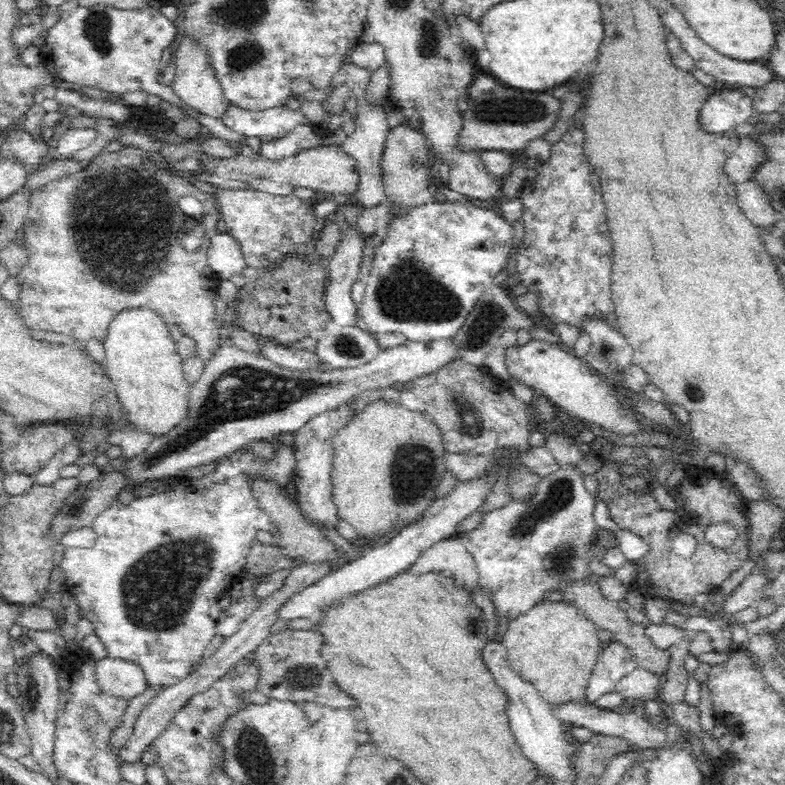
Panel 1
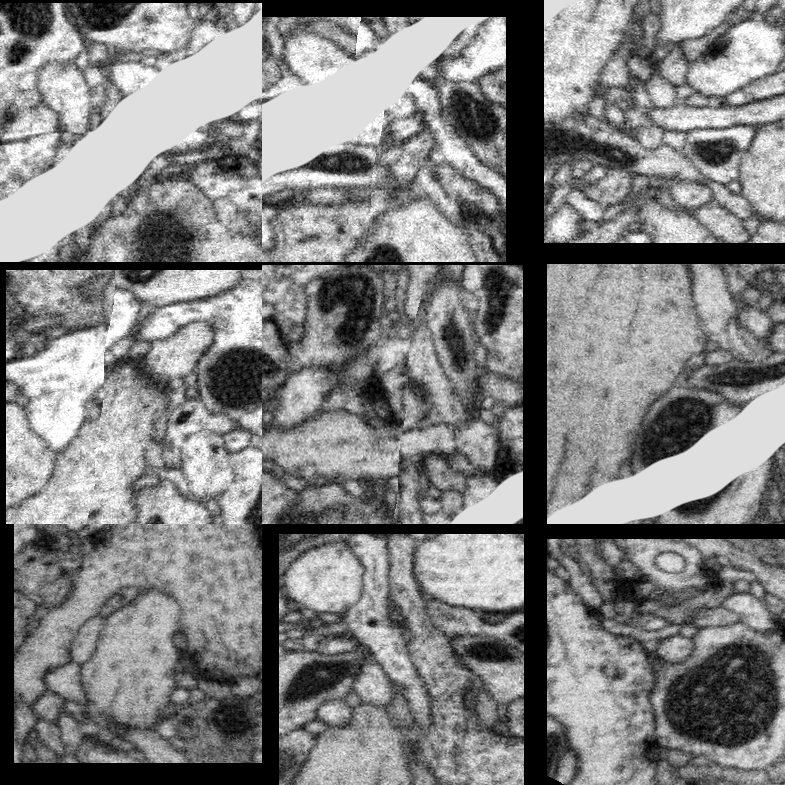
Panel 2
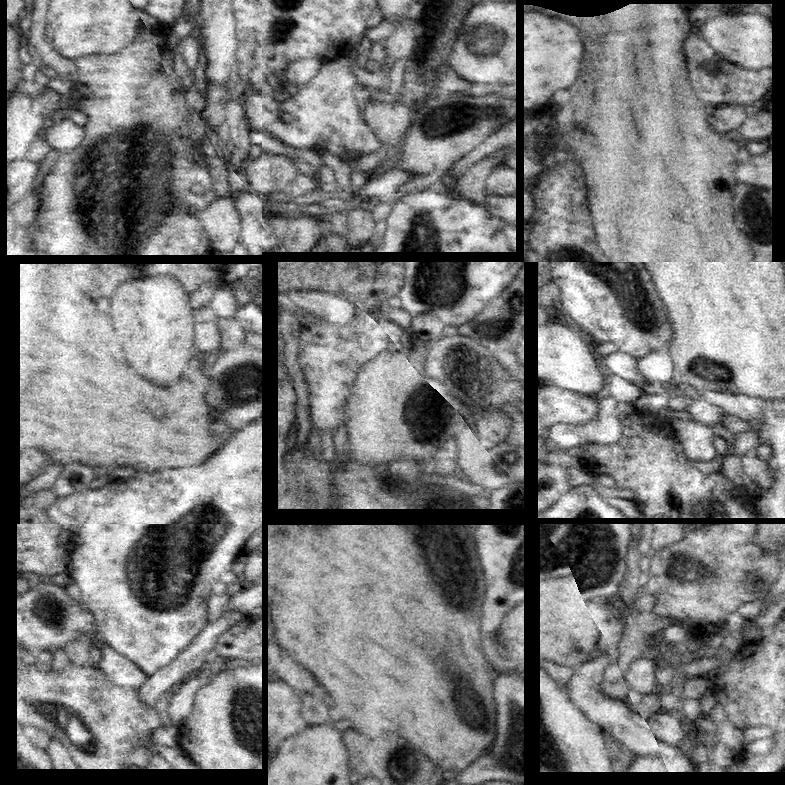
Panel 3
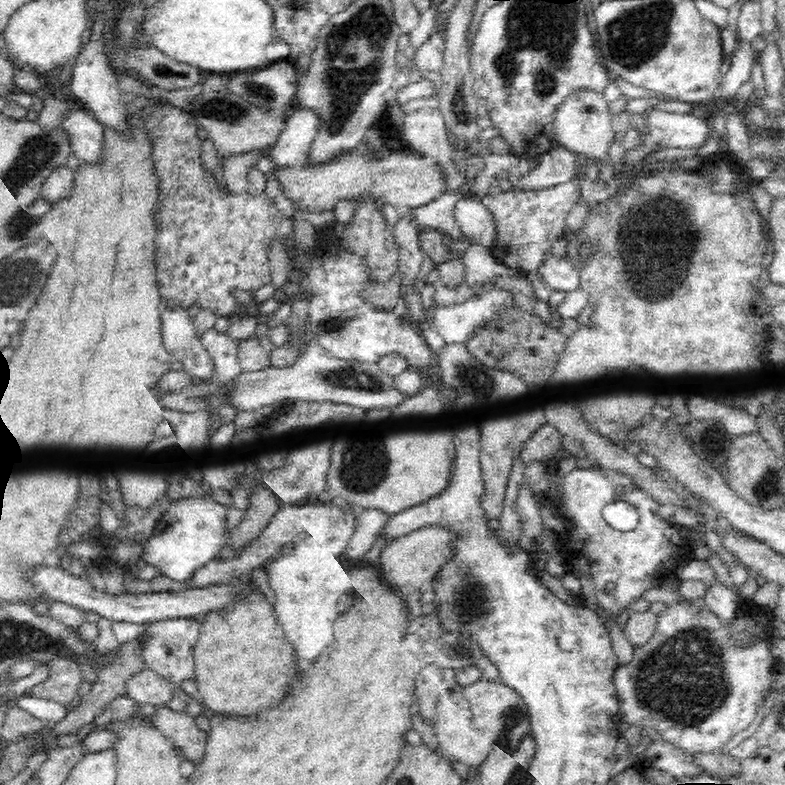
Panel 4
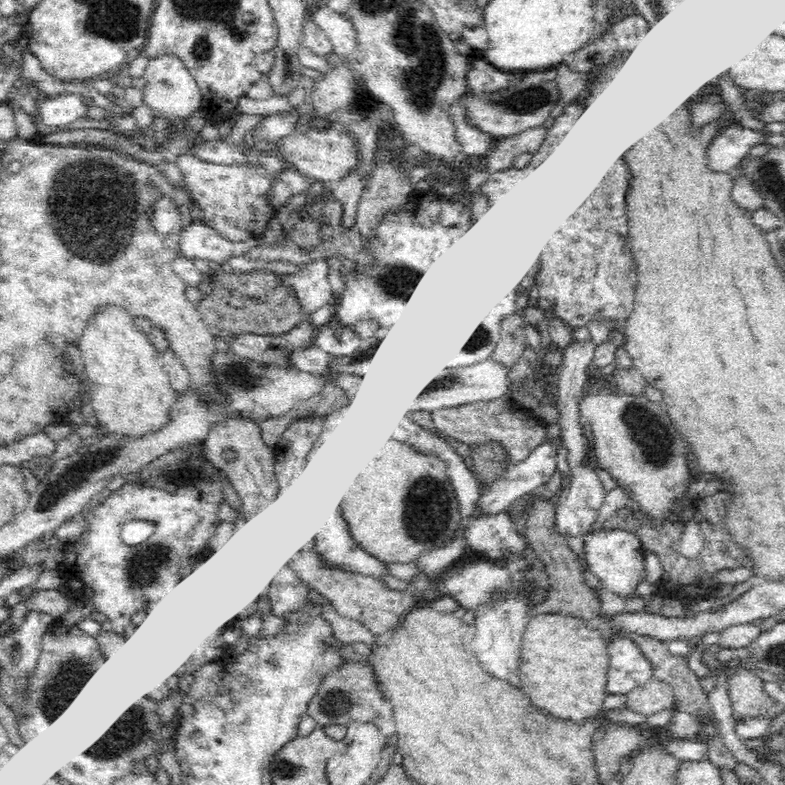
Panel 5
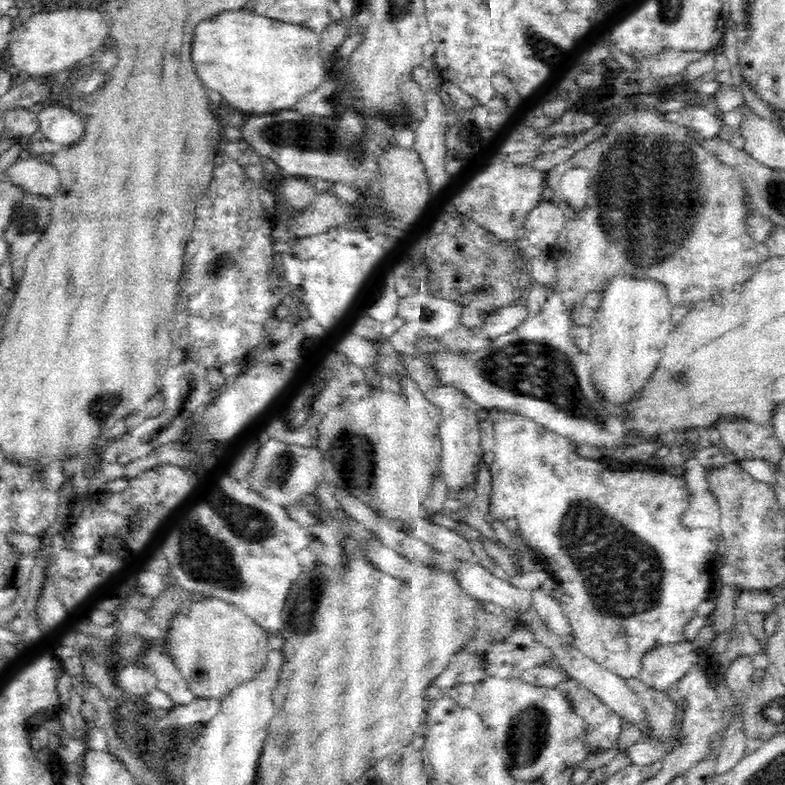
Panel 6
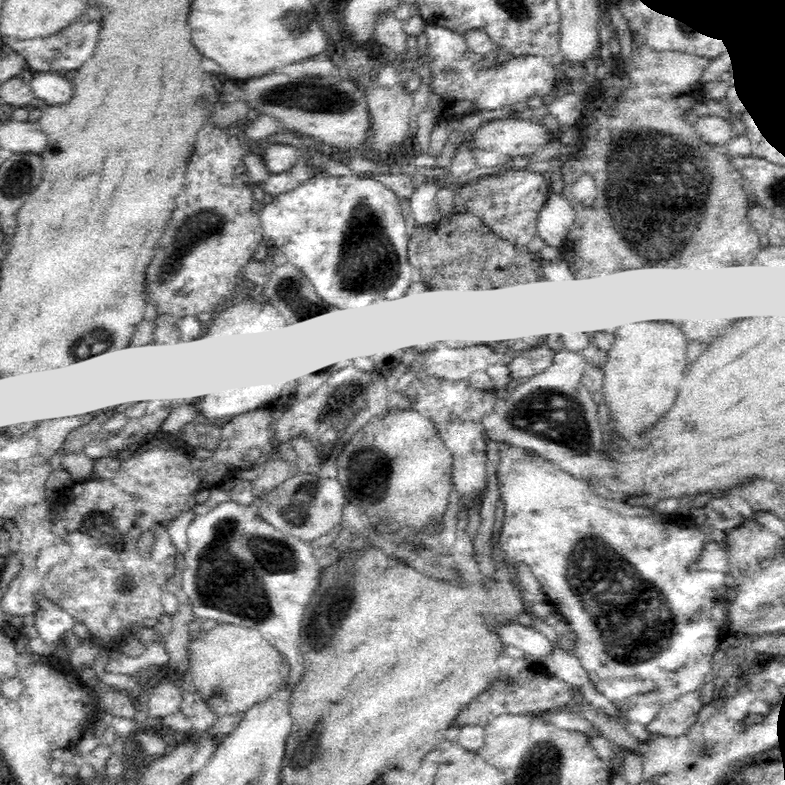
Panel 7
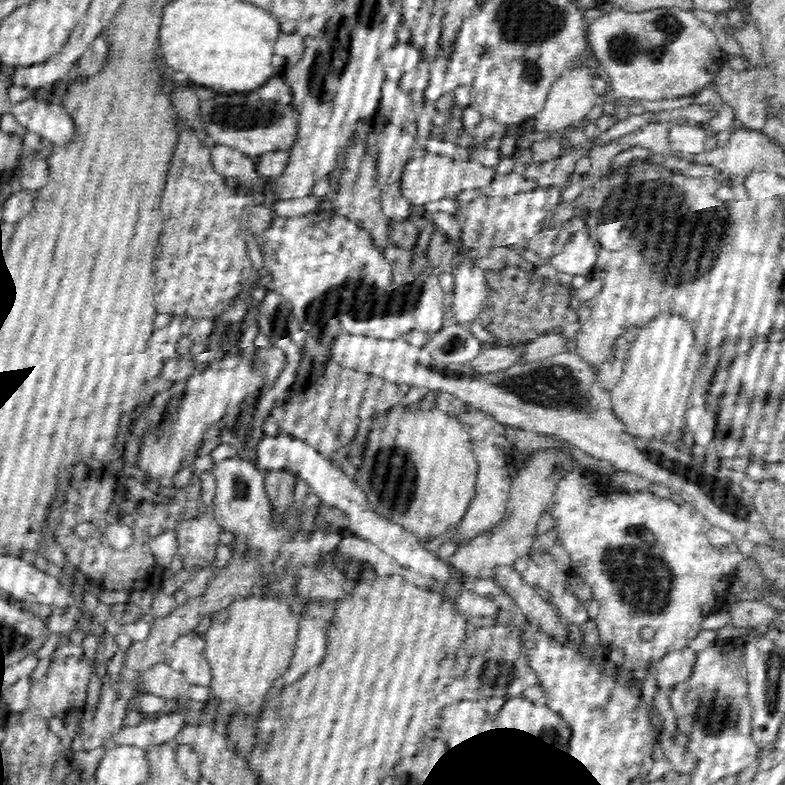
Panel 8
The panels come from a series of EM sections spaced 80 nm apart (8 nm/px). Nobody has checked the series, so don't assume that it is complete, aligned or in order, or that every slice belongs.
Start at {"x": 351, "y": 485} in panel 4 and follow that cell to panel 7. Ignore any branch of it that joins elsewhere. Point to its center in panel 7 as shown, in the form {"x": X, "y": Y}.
{"x": 393, "y": 465}

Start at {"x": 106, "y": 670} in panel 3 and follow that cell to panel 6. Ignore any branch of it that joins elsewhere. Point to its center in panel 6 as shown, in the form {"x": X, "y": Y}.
{"x": 661, "y": 668}

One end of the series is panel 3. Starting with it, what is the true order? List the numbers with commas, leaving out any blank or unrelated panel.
3, 7, 6, 1, 8, 5, 4, 2

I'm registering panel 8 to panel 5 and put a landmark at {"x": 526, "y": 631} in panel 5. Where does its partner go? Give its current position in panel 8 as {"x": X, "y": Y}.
{"x": 288, "y": 616}

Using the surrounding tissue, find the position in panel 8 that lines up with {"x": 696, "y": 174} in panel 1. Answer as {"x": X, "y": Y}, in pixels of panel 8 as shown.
{"x": 69, "y": 179}

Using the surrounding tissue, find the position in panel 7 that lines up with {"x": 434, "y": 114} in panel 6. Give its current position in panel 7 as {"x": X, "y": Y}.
{"x": 416, "y": 59}

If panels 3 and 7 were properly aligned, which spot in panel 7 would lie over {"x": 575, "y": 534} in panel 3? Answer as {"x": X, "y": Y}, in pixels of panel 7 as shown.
{"x": 237, "y": 559}

